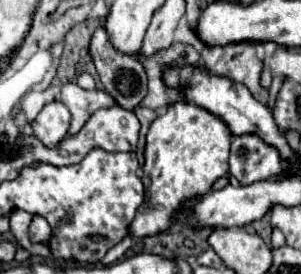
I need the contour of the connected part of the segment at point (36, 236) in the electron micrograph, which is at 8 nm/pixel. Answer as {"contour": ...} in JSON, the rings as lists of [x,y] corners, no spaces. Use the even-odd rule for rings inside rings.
{"contour":[[[34,217],[30,225],[30,241],[32,243],[46,243],[50,239],[52,229],[48,227],[48,221],[44,217]]]}

